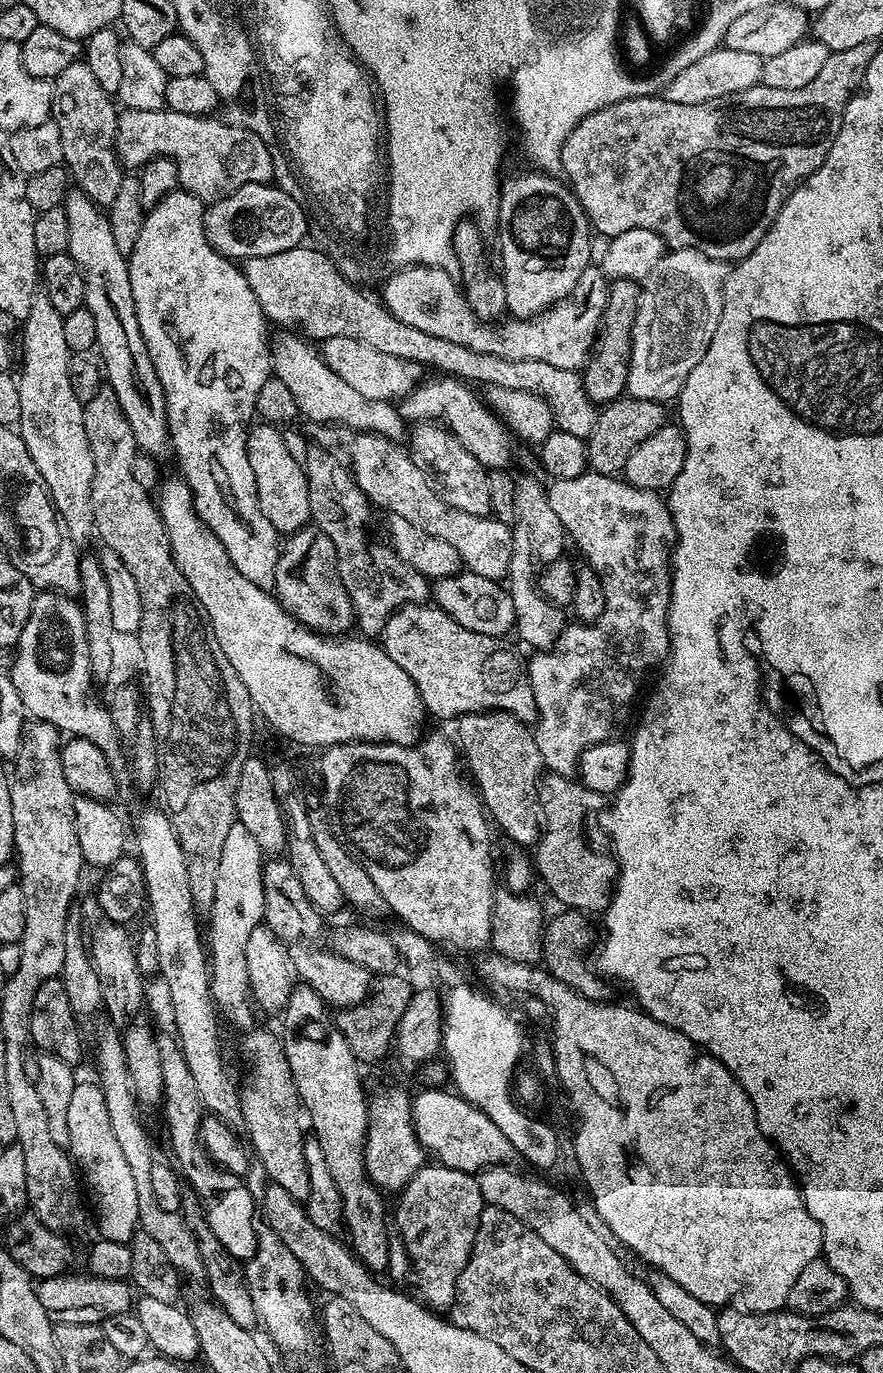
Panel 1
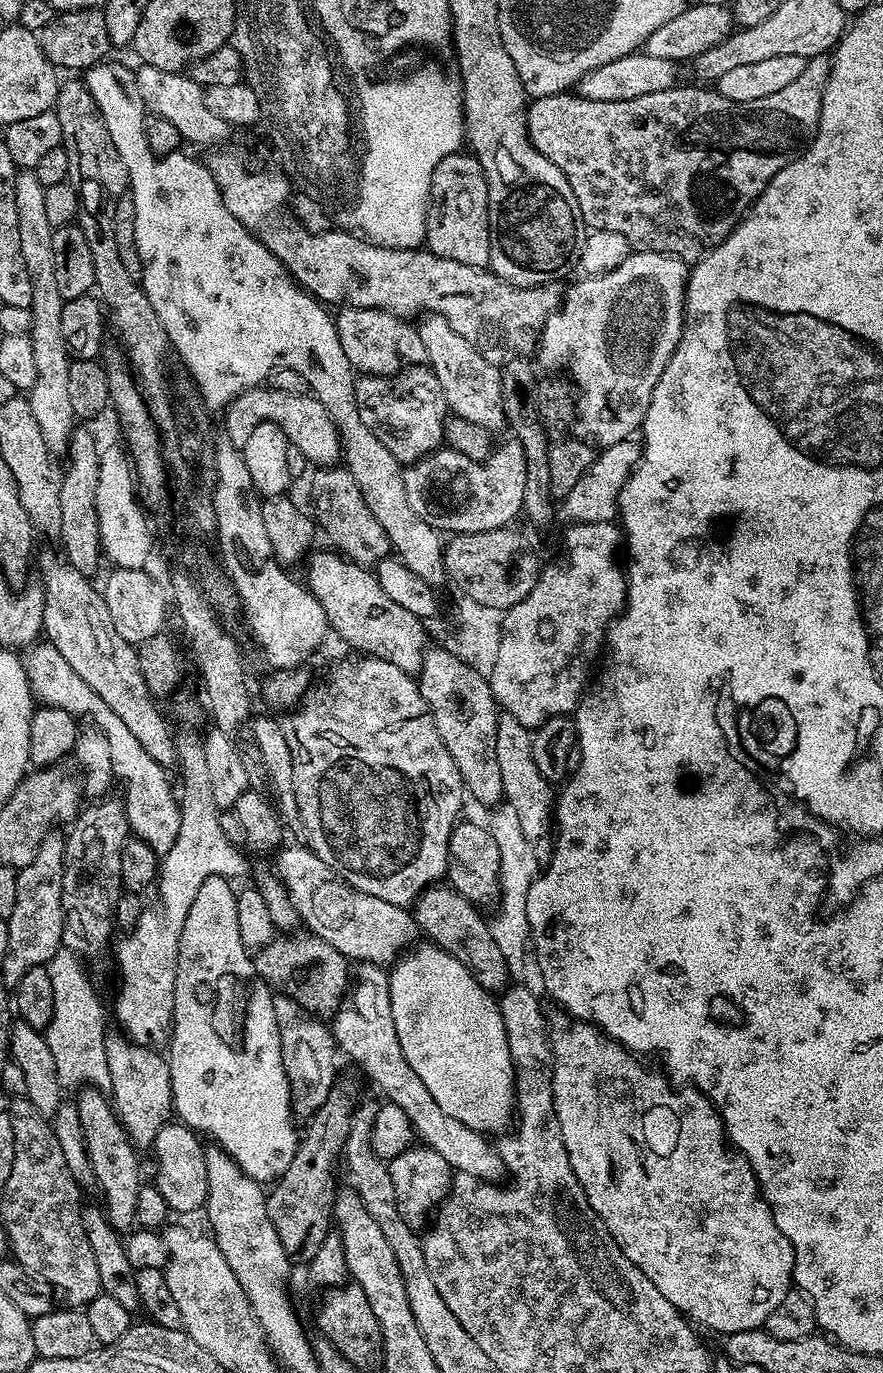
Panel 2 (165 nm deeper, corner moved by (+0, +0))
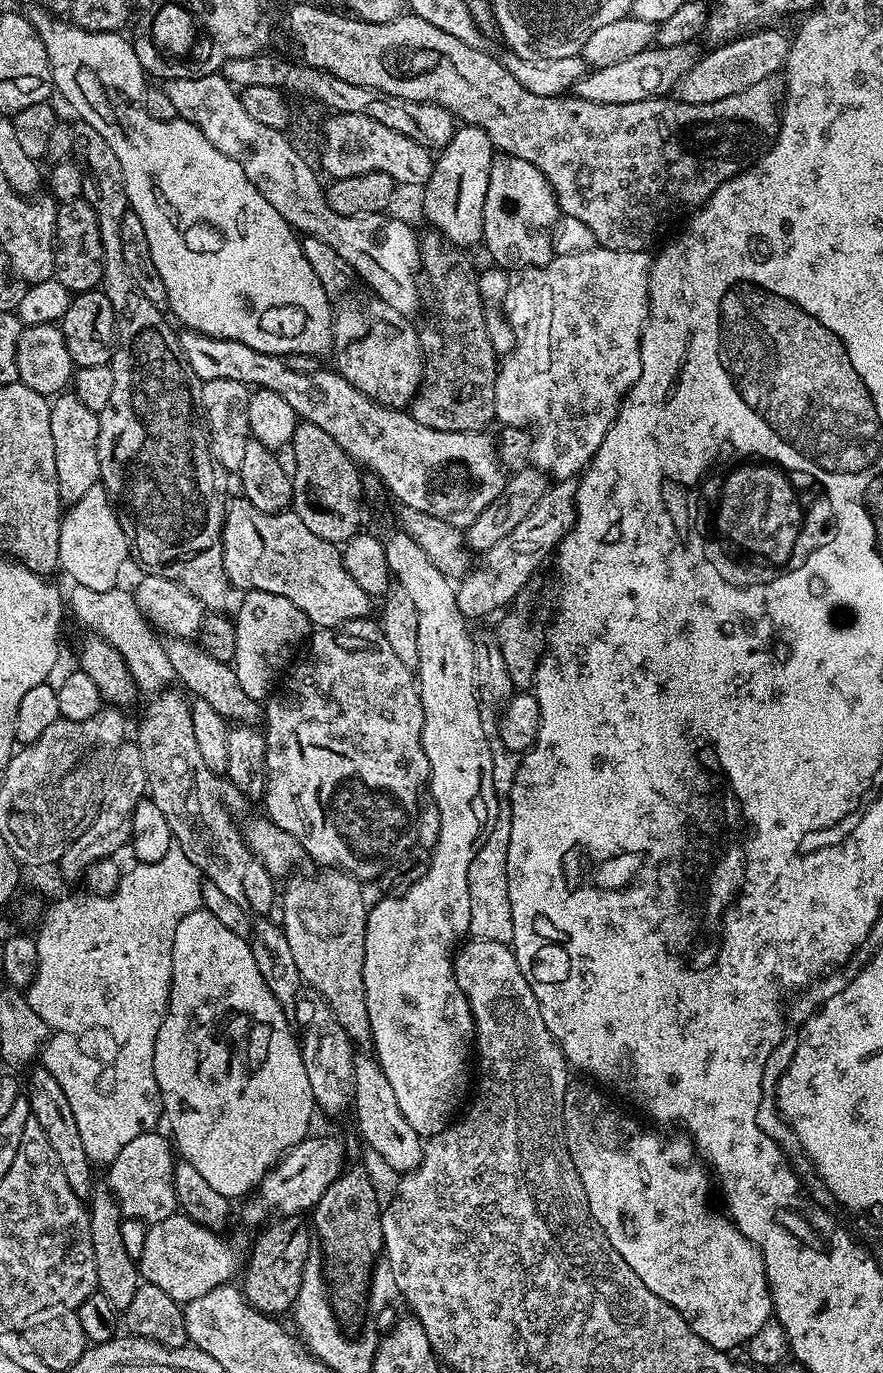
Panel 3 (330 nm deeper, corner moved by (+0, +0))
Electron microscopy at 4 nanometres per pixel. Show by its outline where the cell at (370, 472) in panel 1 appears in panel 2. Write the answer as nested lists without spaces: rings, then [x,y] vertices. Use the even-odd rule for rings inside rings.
[[[267,386],[251,388],[230,401],[227,408],[223,409],[222,416],[224,432],[236,450],[243,450],[246,438],[250,438],[250,433],[262,426],[262,422],[274,422],[282,434],[286,434],[288,443],[302,450],[309,465],[332,466],[341,459],[342,449],[336,424],[320,399],[309,393],[286,394]]]

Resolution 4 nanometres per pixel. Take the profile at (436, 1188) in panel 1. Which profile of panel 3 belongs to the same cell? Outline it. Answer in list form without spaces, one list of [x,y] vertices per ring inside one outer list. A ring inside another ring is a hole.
[[[360,1050],[353,1055],[356,1089],[352,1091],[352,1098],[360,1136],[380,1155],[381,1162],[393,1168],[396,1174],[412,1172],[424,1156],[424,1140],[414,1130],[414,1126],[402,1118],[402,1110],[398,1110],[398,1098],[394,1098],[394,1090],[375,1055],[371,1051],[364,1051],[368,1050]]]

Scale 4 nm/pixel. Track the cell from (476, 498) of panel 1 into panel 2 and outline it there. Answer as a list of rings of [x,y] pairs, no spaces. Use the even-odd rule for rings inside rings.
[[[408,366],[395,373],[394,380],[397,380],[396,388],[387,376],[361,375],[356,381],[356,405],[362,422],[370,426],[374,438],[378,438],[378,442],[382,442],[382,446],[386,446],[386,450],[390,450],[390,454],[394,454],[394,458],[398,458],[401,465],[407,466],[415,464],[445,443],[444,427],[450,409],[446,402],[446,394],[442,394],[442,382],[438,382],[431,368]]]

